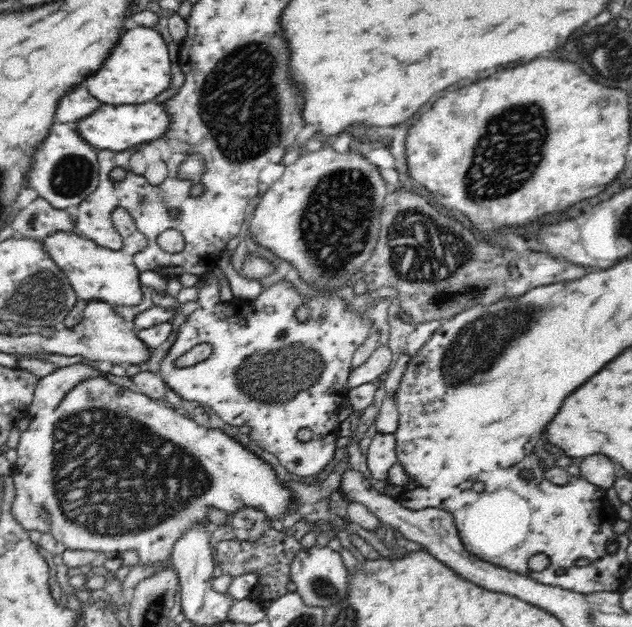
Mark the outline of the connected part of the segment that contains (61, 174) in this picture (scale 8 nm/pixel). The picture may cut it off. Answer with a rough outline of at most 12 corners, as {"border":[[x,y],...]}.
{"border":[[50,124],[24,186],[57,210],[98,185],[97,150]]}

